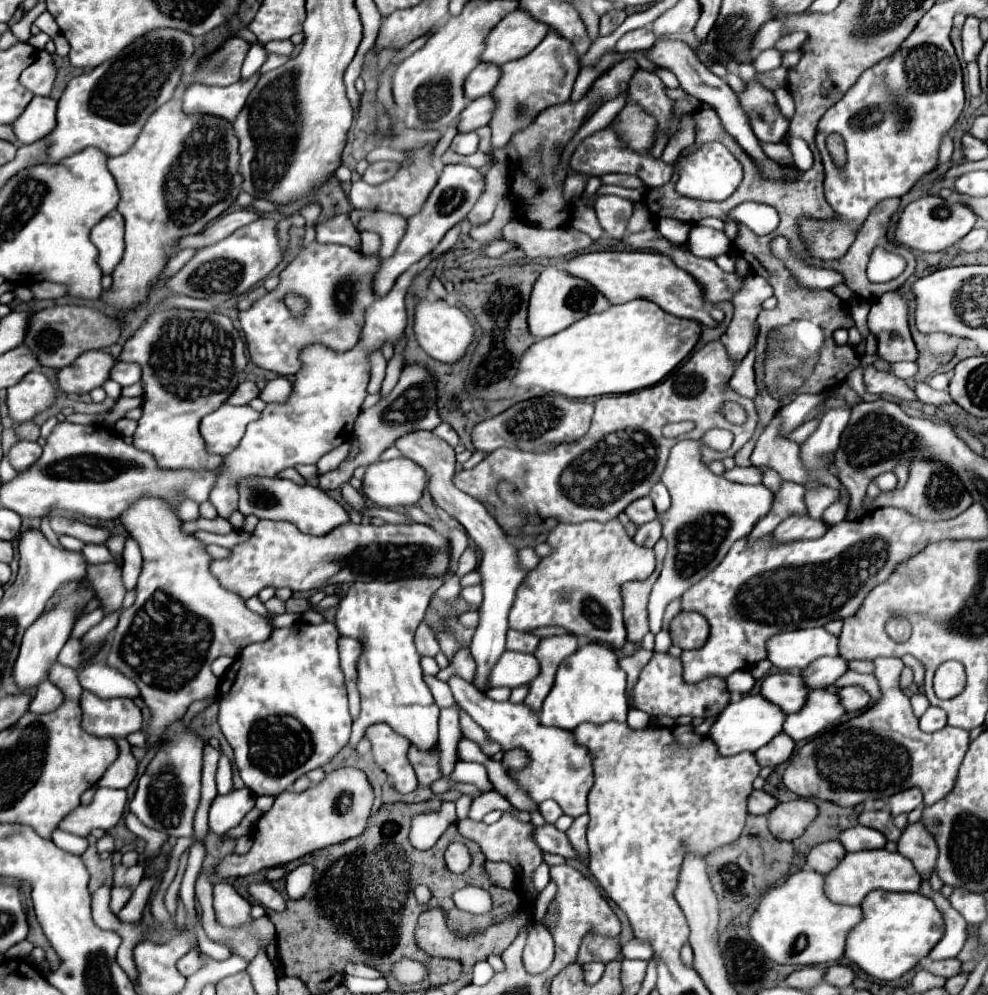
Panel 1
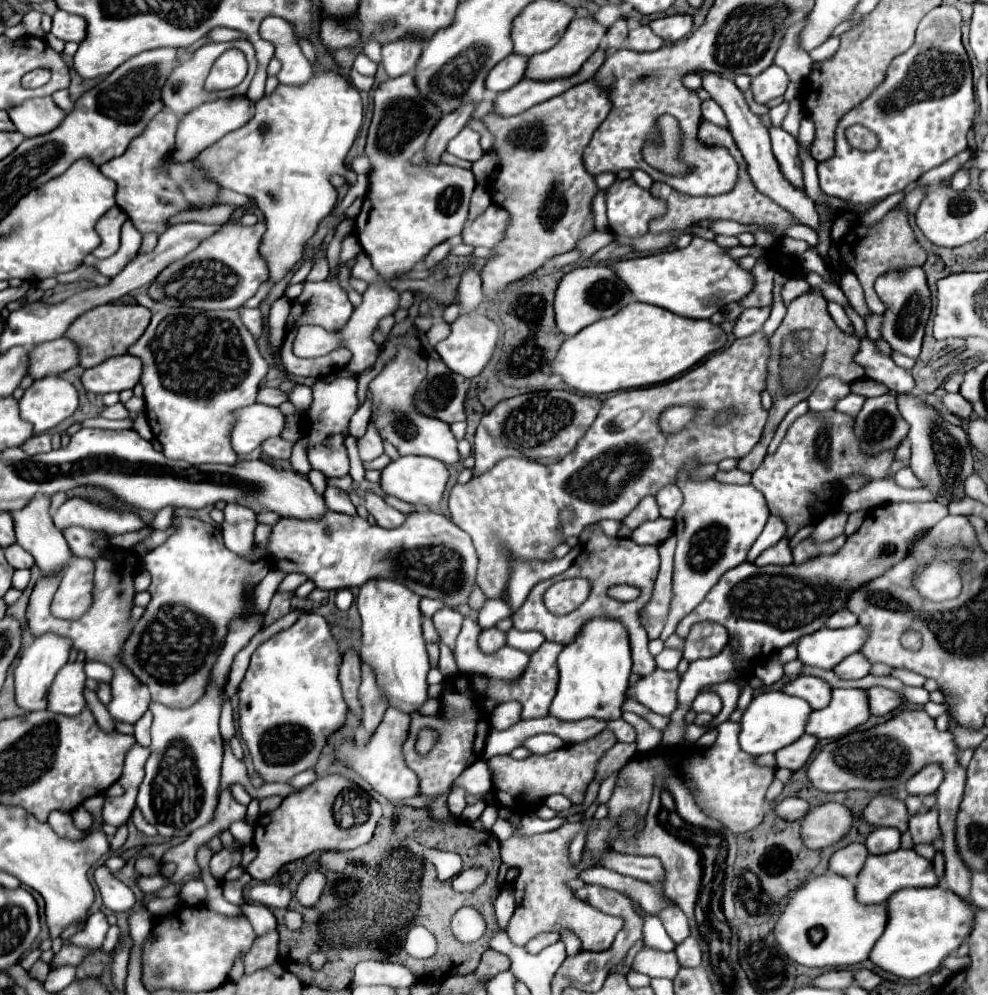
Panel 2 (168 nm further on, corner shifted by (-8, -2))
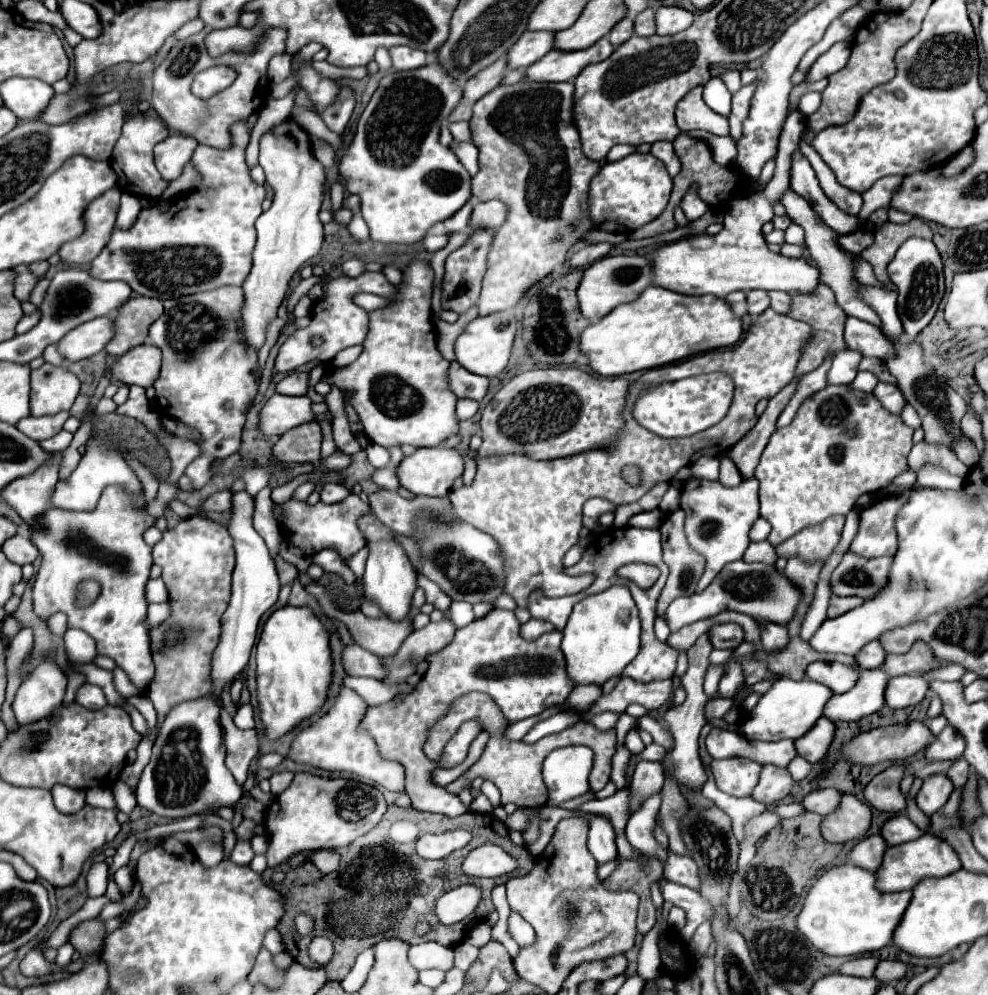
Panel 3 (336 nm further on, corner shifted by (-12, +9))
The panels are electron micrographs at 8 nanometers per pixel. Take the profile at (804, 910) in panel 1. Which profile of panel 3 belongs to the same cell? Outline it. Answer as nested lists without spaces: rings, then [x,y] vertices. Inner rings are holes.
[[[844,864],[824,872],[810,888],[804,908],[796,920],[798,930],[824,954],[856,956],[876,952],[892,942],[894,930],[900,924],[912,892],[886,894],[876,888],[876,874],[864,868]]]

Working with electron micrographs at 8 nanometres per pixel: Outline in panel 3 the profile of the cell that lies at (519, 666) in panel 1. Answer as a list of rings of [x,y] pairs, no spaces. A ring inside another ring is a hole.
[[[452,602],[450,606],[450,616],[456,624],[456,628],[460,626],[466,626],[468,622],[474,620],[474,612],[472,612],[472,606],[466,604],[466,602]]]

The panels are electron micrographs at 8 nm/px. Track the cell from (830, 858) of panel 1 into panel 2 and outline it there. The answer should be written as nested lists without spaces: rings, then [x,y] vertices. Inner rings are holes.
[[[860,843],[846,845],[830,857],[828,871],[848,877],[848,879],[854,879],[858,875],[858,869],[862,869],[866,857],[868,857],[868,849],[864,845],[860,845]]]

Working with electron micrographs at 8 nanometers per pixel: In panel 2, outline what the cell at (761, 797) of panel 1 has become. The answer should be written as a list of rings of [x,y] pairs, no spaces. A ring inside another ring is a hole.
[[[784,799],[774,807],[774,813],[786,821],[800,821],[808,809],[810,805],[802,799]]]

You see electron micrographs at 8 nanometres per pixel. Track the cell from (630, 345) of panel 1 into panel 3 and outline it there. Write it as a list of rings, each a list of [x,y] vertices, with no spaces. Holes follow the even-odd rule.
[[[648,286],[638,300],[620,304],[614,308],[608,316],[602,320],[590,324],[586,332],[582,332],[582,352],[590,358],[590,368],[600,374],[600,376],[620,376],[628,372],[638,372],[638,370],[648,370],[648,368],[658,368],[672,364],[676,360],[684,360],[688,356],[706,352],[706,350],[716,350],[716,348],[726,348],[734,346],[742,338],[742,320],[734,316],[730,304],[724,298],[716,296],[684,296],[660,286]]]

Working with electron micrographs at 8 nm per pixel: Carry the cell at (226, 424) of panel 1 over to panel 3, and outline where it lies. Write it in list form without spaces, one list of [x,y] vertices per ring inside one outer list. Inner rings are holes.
[[[274,394],[260,412],[260,430],[264,434],[284,434],[300,424],[312,422],[316,418],[312,410],[312,400],[308,396],[282,396]]]

